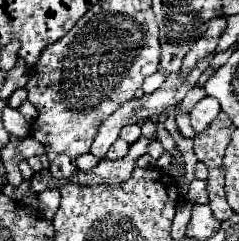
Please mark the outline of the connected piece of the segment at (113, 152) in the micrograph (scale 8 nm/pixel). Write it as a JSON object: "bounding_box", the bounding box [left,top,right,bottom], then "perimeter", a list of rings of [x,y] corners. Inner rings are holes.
{"bounding_box":[107,139,129,159],"perimeter":[[[117,139],[117,141],[111,145],[111,149],[107,151],[107,159],[121,159],[121,157],[125,157],[127,151],[129,151],[129,145],[127,145],[123,139]]]}

